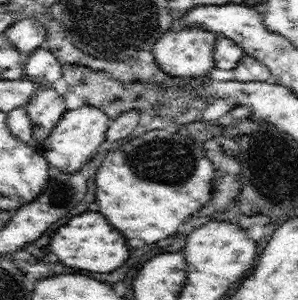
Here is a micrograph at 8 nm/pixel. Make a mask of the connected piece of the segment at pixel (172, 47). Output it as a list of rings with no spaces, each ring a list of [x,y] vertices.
[[[186,27],[179,32],[174,30],[166,31],[166,33],[154,44],[151,53],[154,56],[154,63],[164,73],[168,73],[173,77],[202,78],[215,68],[214,48],[216,48],[218,36],[210,33],[210,31],[199,29],[196,27]]]

